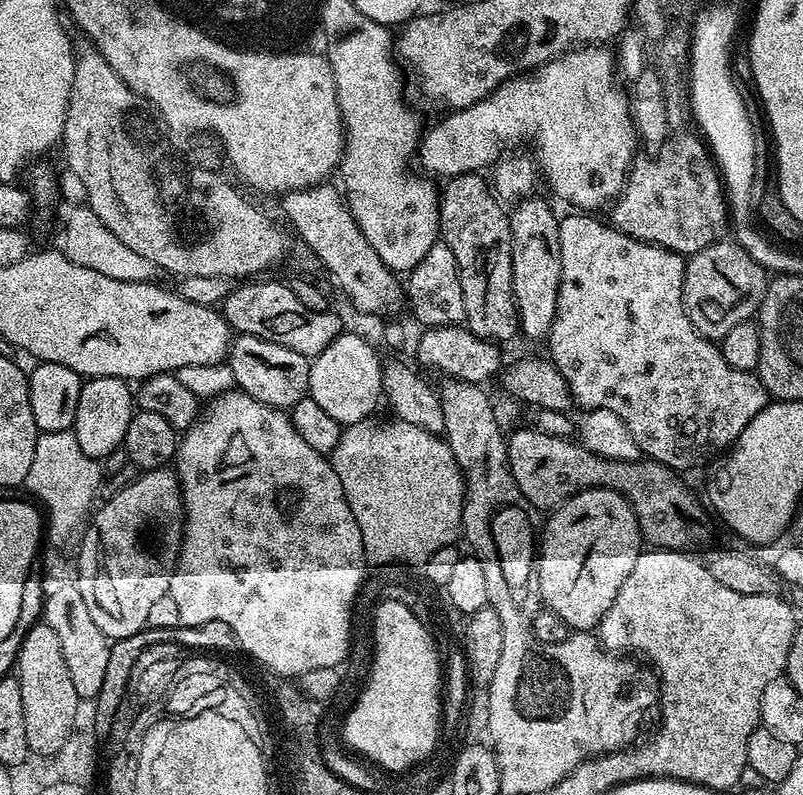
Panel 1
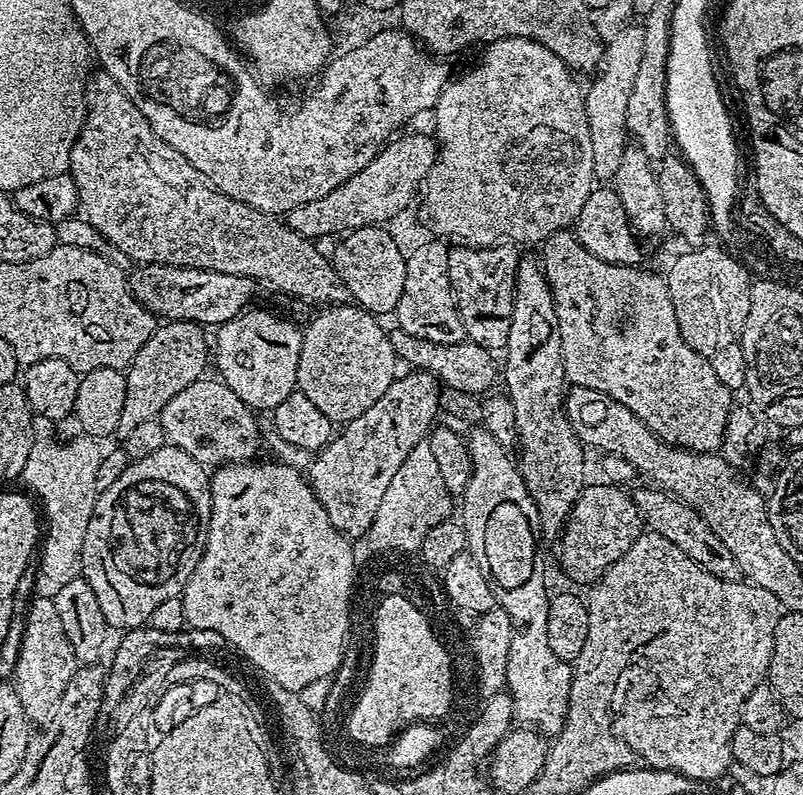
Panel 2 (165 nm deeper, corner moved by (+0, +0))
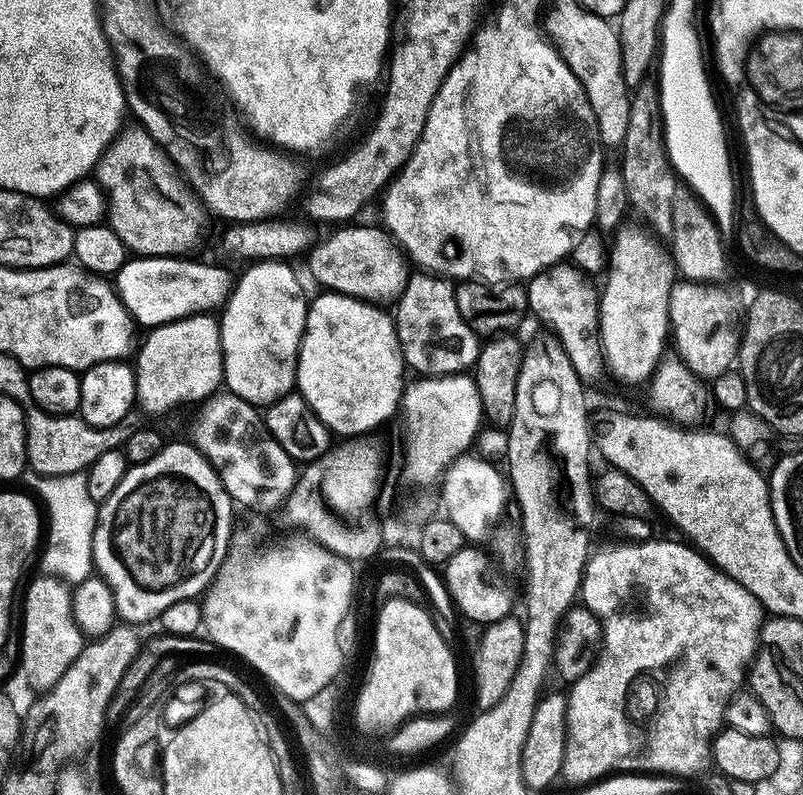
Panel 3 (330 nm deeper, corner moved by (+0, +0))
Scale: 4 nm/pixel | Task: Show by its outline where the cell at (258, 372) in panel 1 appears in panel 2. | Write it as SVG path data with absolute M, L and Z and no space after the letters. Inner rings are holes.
M249 307L215 329L214 366L216 362L216 368L220 371L219 379L230 390L234 390L248 408L271 410L279 406L290 393L297 391L296 375L302 332L290 321L256 307Z

